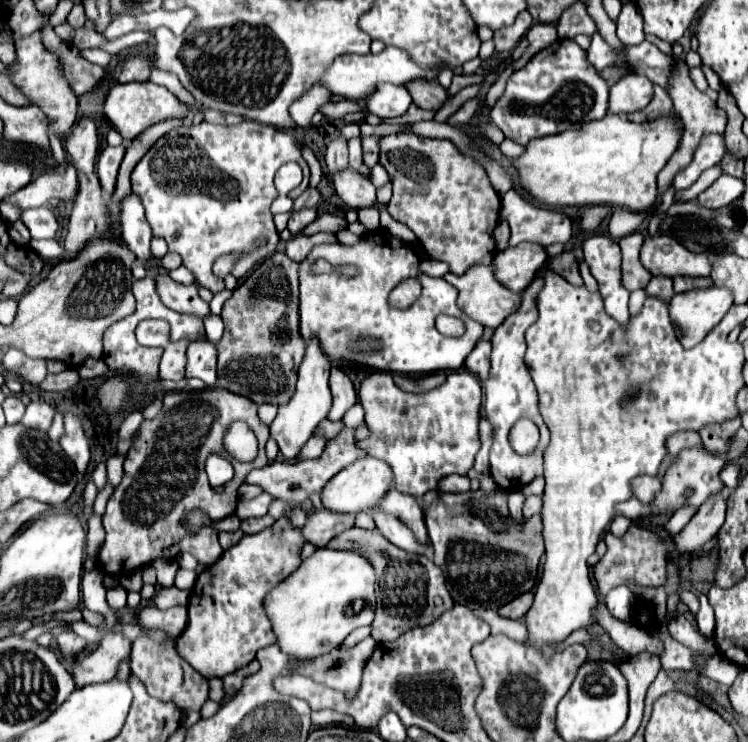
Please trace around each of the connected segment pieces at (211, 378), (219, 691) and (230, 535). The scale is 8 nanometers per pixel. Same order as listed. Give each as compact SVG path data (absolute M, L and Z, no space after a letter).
M207 340L191 342L187 348L187 378L201 378L207 386L215 386L217 382L217 348Z
M219 678L209 680L209 698L215 702L223 700L223 682Z
M235 530L235 532L219 532L219 542L221 542L221 546L227 550L227 548L231 548L241 536L243 536L241 530Z

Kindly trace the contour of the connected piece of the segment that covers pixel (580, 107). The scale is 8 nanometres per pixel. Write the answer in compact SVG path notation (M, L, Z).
M555 40L509 78L503 96L491 108L491 120L505 138L527 146L531 138L577 130L585 122L599 120L607 108L609 84L587 62L585 50L575 40Z

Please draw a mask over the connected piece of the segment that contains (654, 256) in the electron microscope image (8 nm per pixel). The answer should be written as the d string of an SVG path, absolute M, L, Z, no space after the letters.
M669 236L647 238L641 248L641 262L653 276L709 276L711 262L707 254L689 252Z

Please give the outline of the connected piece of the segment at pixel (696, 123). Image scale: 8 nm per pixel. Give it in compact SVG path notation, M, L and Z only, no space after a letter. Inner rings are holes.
M681 58L675 60L675 68L673 68L673 74L671 74L671 78L669 78L669 88L667 88L667 92L669 92L669 96L671 96L671 100L673 100L673 108L677 110L677 114L679 114L681 120L685 122L685 134L683 134L683 140L681 140L677 152L671 156L669 164L665 164L665 168L663 168L663 170L659 172L659 176L657 176L657 190L659 190L659 196L663 196L663 192L669 188L669 180L673 180L673 176L675 176L683 166L689 164L689 160L691 160L691 156L693 156L693 150L697 148L701 136L707 134L707 132L719 132L719 134L723 134L723 132L725 132L725 124L727 124L727 114L721 112L721 110L717 108L717 104L707 98L707 94L703 94L703 92L699 92L699 90L695 88L695 84L693 84L693 80L691 80L691 76L689 76L689 66L687 66Z

